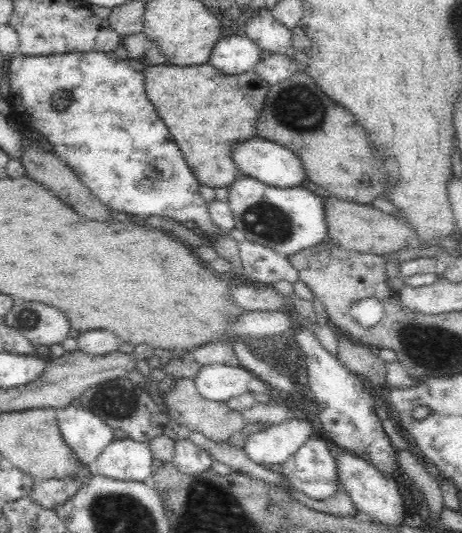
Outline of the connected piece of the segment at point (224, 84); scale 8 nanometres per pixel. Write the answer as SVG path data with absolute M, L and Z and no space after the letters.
M208 63L193 67L146 66L143 74L150 103L162 117L199 183L214 189L230 186L241 174L230 154L238 142L257 137L256 118L258 110L262 112L270 84L254 70L230 76Z

